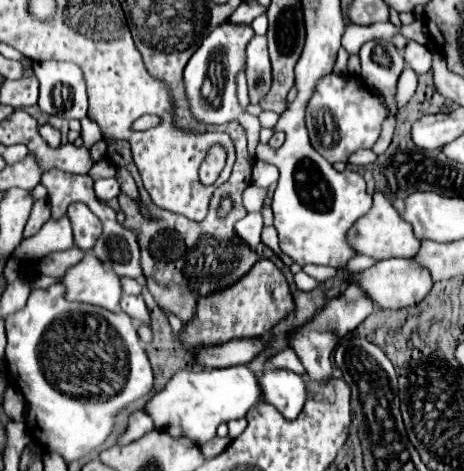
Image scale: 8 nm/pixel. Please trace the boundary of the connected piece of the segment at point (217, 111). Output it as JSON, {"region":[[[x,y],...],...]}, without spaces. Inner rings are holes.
{"region":[[[224,21],[222,25],[218,25],[202,41],[198,51],[190,57],[190,61],[184,69],[184,89],[186,89],[190,113],[196,121],[206,123],[206,125],[222,125],[228,121],[238,121],[246,129],[250,149],[254,151],[258,145],[260,123],[258,123],[258,117],[248,115],[240,107],[238,97],[236,97],[236,75],[242,71],[242,67],[246,63],[246,45],[250,43],[252,37],[254,37],[254,29],[250,25],[236,25],[232,21]],[[210,73],[212,73],[212,77],[210,77]],[[206,79],[210,79],[210,83],[212,83],[212,89],[208,91],[208,95],[204,95]]]}

